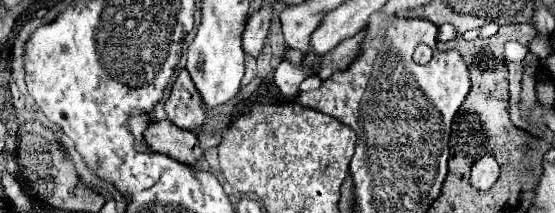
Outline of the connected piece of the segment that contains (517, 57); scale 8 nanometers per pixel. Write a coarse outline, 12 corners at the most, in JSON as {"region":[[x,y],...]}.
{"region":[[507,42],[507,62],[521,62],[525,46],[519,42]]}

